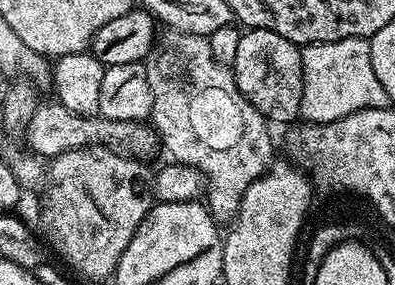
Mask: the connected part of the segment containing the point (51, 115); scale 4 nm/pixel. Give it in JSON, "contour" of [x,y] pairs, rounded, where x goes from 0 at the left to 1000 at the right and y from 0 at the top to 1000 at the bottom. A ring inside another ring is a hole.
{"contour":[[[147,351],[104,361],[84,396],[73,425],[63,484],[66,519],[101,558],[127,558],[154,544],[165,530],[185,530],[228,509],[263,509],[271,523],[289,523],[294,537],[344,558],[375,558],[397,523],[397,470],[372,425],[299,425],[296,418],[266,418],[248,404],[218,411],[195,404],[185,389],[152,368]]]}

